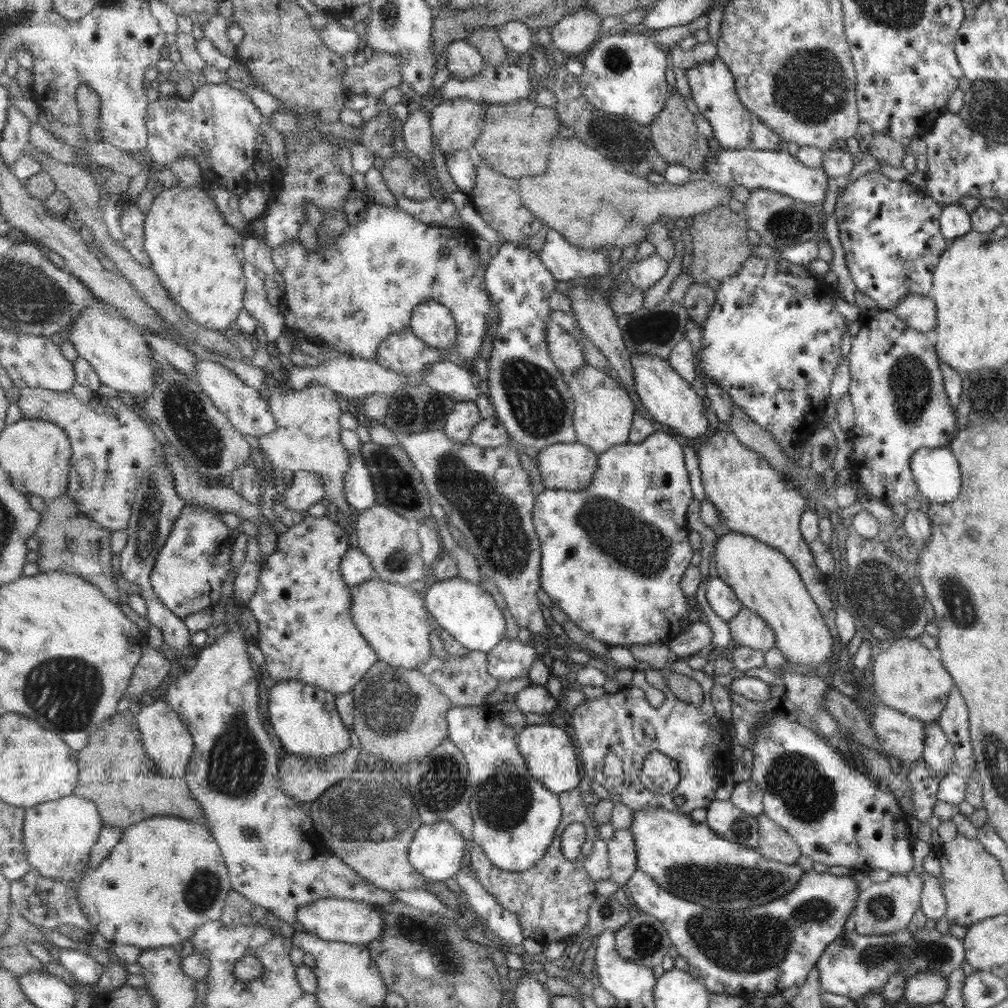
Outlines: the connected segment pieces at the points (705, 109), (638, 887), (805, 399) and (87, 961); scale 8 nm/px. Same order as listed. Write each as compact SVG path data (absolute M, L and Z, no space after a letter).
M720 58L701 61L693 68L685 70L691 96L698 106L698 112L709 122L712 136L718 145L725 149L751 149L764 151L778 151L782 138L765 126L757 115L752 114L739 102L737 88L734 86L733 75L730 69Z
M639 868L627 886L638 908L663 922L672 944L689 964L698 969L698 976L703 978L703 984L709 992L743 998L758 987L763 987L769 993L777 991L783 994L800 987L825 946L843 930L847 916L852 912L856 901L856 886L850 876L819 873L813 869L805 871L795 888L787 894L765 904L738 911L708 909L679 895L671 894L671 891Z
M747 257L742 262L742 268L730 277L719 281L719 286L715 290L715 302L707 313L706 319L701 324L701 340L697 358L698 374L711 379L719 385L732 400L735 407L739 407L752 421L755 421L763 430L766 430L774 438L774 442L779 447L785 449L787 446L799 446L806 442L808 436L817 429L817 424L825 414L825 400L830 389L829 380L834 373L835 367L840 361L839 340L843 334L846 321L835 311L834 303L836 289L827 285L820 277L811 275L810 277L793 276L791 273L778 272L775 267L776 260L769 258Z
M73 948L60 949L58 959L60 964L72 974L77 982L95 985L100 981L105 969L95 958Z

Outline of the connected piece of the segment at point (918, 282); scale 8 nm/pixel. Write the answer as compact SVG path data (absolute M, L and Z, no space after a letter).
M879 171L867 172L849 182L837 198L832 213L837 220L847 272L856 290L875 301L877 309L893 311L903 297L909 294L926 296L930 292L933 268L947 245L938 230L941 209L929 196L925 196L922 189L912 188L904 180L889 180Z

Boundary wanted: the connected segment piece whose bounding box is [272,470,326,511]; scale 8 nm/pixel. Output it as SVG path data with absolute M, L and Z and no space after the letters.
M306 470L297 471L292 485L286 489L285 494L281 497L275 494L272 508L275 503L281 503L291 510L306 511L325 496L326 490L319 474Z

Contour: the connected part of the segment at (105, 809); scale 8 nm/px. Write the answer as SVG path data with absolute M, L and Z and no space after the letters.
M136 711L103 721L79 751L80 780L74 793L97 804L105 827L125 830L149 817L173 815L208 828L203 807L195 800L186 779L163 776L147 754Z

